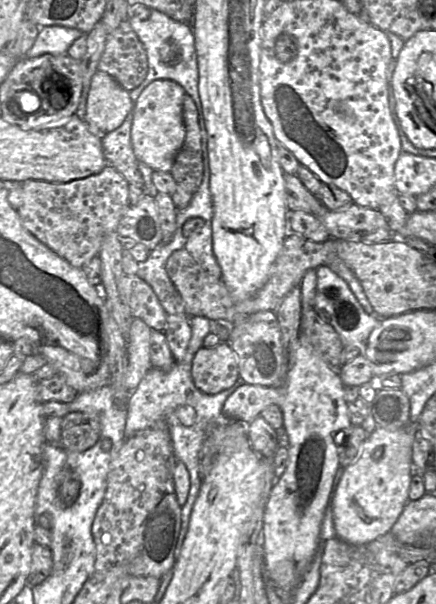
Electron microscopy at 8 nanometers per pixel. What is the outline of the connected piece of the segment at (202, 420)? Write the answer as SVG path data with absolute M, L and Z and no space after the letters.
M190 316L191 338L185 358L181 362L175 362L168 372L151 367L137 388L132 391L127 405L125 439L139 430L167 427L175 456L184 463L189 472L190 489L187 500L181 508L181 529L175 547L175 559L180 555L188 531L192 508L201 486L199 451L212 426L217 425L218 422L234 420L223 415L223 405L227 398L244 383L239 379L230 388L213 395L205 394L195 386L191 374L192 361L195 353L203 347L204 338L211 332L210 323L210 320L205 317Z

